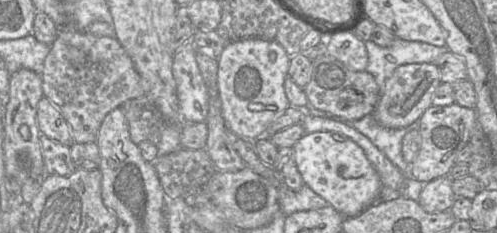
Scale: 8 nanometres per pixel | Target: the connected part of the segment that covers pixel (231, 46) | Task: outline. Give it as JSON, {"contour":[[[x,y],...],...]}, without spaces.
{"contour":[[[246,38],[227,42],[218,58],[218,93],[226,128],[252,140],[264,136],[269,124],[288,106],[284,81],[290,57],[276,41]]]}

